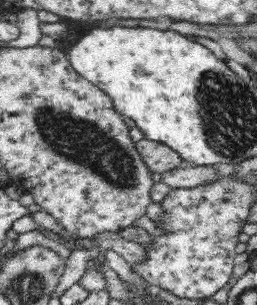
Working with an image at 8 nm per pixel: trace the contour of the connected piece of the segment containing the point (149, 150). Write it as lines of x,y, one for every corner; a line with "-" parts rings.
148,138
141,139
135,143
138,154
152,173
164,174
172,169
182,168
188,164
180,158
178,152
158,141

